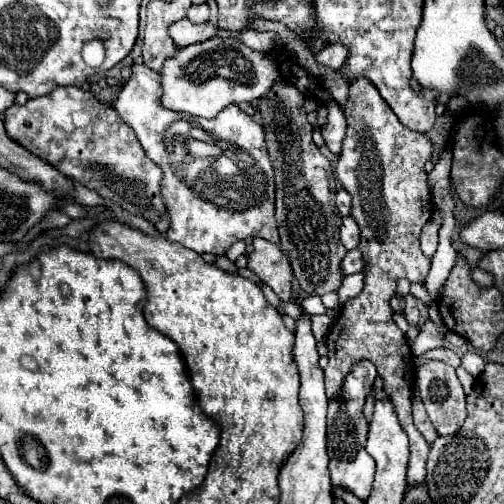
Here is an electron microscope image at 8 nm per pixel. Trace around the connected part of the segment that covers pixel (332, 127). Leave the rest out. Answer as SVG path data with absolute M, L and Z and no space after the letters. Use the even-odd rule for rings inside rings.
M330 106L328 122L326 122L326 126L322 126L322 136L324 136L326 146L330 148L332 154L340 152L344 134L346 134L346 118L338 106Z

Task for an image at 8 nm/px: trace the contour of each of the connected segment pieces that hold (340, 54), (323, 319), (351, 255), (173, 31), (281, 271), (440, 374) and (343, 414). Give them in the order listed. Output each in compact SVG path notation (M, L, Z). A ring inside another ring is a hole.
M328 44L320 54L314 54L314 60L318 64L334 68L334 70L340 70L346 64L346 58L348 58L348 48L340 44Z
M322 314L322 316L310 316L310 320L312 320L312 332L314 332L316 341L324 341L330 332L334 318L328 314Z
M354 248L354 250L348 250L348 254L344 256L342 260L342 274L348 276L348 274L356 274L356 272L362 272L364 270L364 260L360 256L360 250Z
M188 18L184 20L178 20L176 24L172 24L168 28L172 40L178 44L178 46L190 46L190 44L198 44L198 42L204 42L212 36L218 34L218 30L206 22L206 24L192 24ZM182 24L190 24L190 26L182 26Z
M254 238L252 246L254 252L248 256L248 268L264 284L268 284L282 298L282 302L288 302L292 292L292 268L286 254L278 248L278 244L264 238Z
M430 360L430 362L426 362L424 366L418 368L418 388L420 388L420 398L426 406L426 412L432 420L436 432L440 436L454 434L466 418L466 394L464 394L462 384L456 376L456 370L450 368L448 364L444 364L444 362Z
M360 360L356 362L348 378L344 378L344 384L340 388L340 396L336 400L328 402L328 456L330 456L330 476L336 486L342 486L350 490L354 496L360 500L366 500L372 490L372 480L374 480L374 460L366 452L366 434L368 434L368 420L364 416L364 404L370 394L370 388L376 380L376 366L370 360Z

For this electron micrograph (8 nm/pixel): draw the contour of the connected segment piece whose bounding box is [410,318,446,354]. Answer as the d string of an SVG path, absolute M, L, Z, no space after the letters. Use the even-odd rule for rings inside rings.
M430 318L420 326L420 334L418 338L410 344L412 346L412 352L414 354L424 354L432 348L442 348L444 346L444 336L446 336L446 330L436 326Z

